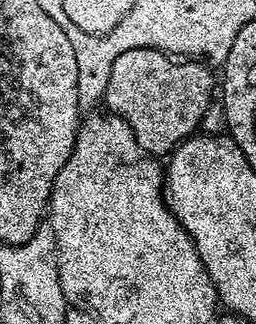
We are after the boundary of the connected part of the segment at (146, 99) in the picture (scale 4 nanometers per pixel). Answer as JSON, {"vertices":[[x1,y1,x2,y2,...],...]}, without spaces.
{"vertices":[[159,49,123,51,123,55,119,55,119,59,115,59,115,64,111,66,111,75,107,79,107,91,103,102,104,108,109,108,110,114,129,124,135,139,143,146,146,153,168,155,182,141,186,141,200,130,203,115,215,97,215,77,213,81,211,70,213,69,208,64,200,60,174,59,170,54,163,53]]}

